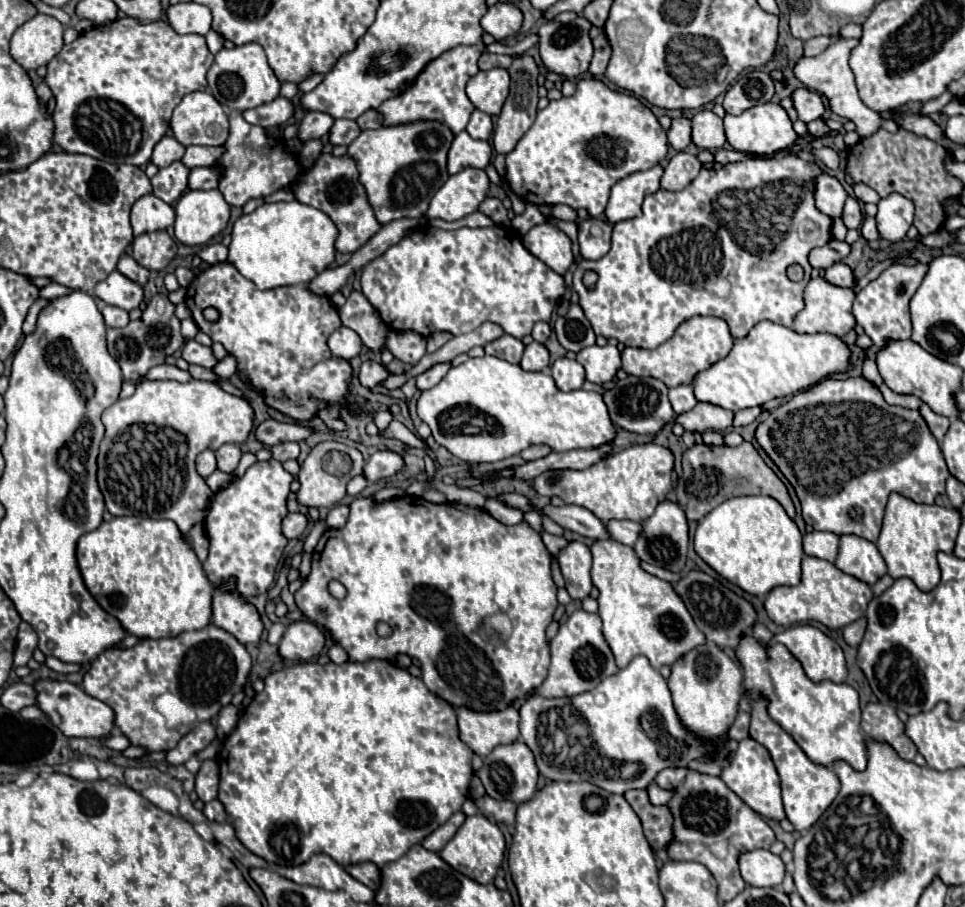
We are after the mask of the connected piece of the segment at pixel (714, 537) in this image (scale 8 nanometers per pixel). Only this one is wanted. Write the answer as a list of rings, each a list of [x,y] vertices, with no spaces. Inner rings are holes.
[[[734,497],[726,503],[720,503],[710,511],[694,533],[694,551],[724,579],[738,585],[750,595],[766,595],[772,587],[778,585],[798,585],[798,565],[804,557],[802,551],[802,533],[796,523],[786,515],[782,505],[770,497]]]

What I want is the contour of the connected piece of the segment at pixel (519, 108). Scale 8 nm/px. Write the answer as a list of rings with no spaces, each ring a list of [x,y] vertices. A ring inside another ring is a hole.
[[[512,55],[512,65],[508,67],[508,73],[510,73],[510,95],[502,107],[502,113],[498,115],[496,119],[496,129],[494,129],[494,149],[496,153],[510,153],[516,143],[522,139],[522,135],[530,129],[530,125],[534,123],[536,119],[536,105],[538,105],[538,75],[540,75],[540,69],[534,61],[532,55]]]

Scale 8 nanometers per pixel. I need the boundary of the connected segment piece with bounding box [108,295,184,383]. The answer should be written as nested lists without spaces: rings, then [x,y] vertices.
[[[154,295],[148,307],[144,309],[138,321],[130,321],[124,329],[108,329],[108,351],[122,367],[124,379],[134,383],[142,381],[150,367],[160,365],[184,345],[184,337],[180,333],[180,319],[174,315],[174,305],[166,295]]]

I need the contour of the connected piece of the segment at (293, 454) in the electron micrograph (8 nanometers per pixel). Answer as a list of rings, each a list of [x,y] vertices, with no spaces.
[[[280,443],[280,445],[274,445],[270,449],[270,453],[272,453],[272,459],[284,463],[288,459],[296,459],[300,453],[300,447],[298,447],[298,443]]]

